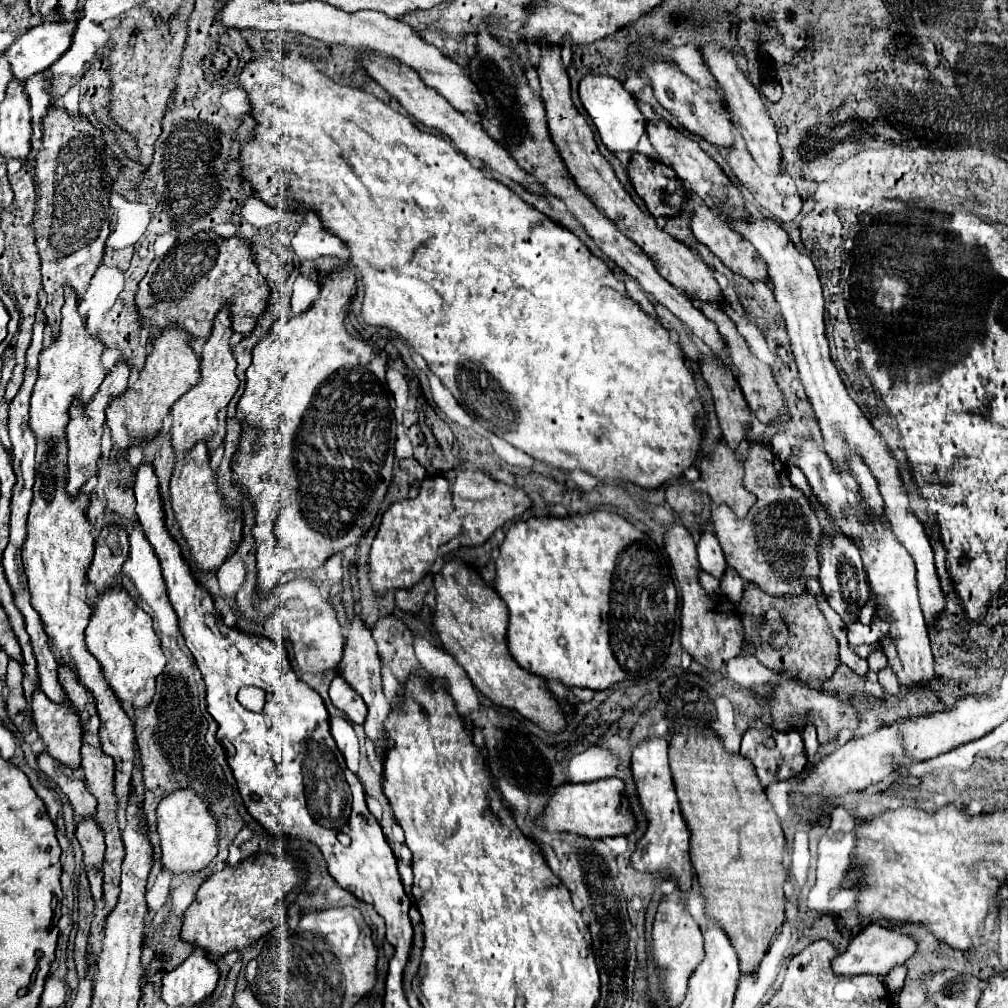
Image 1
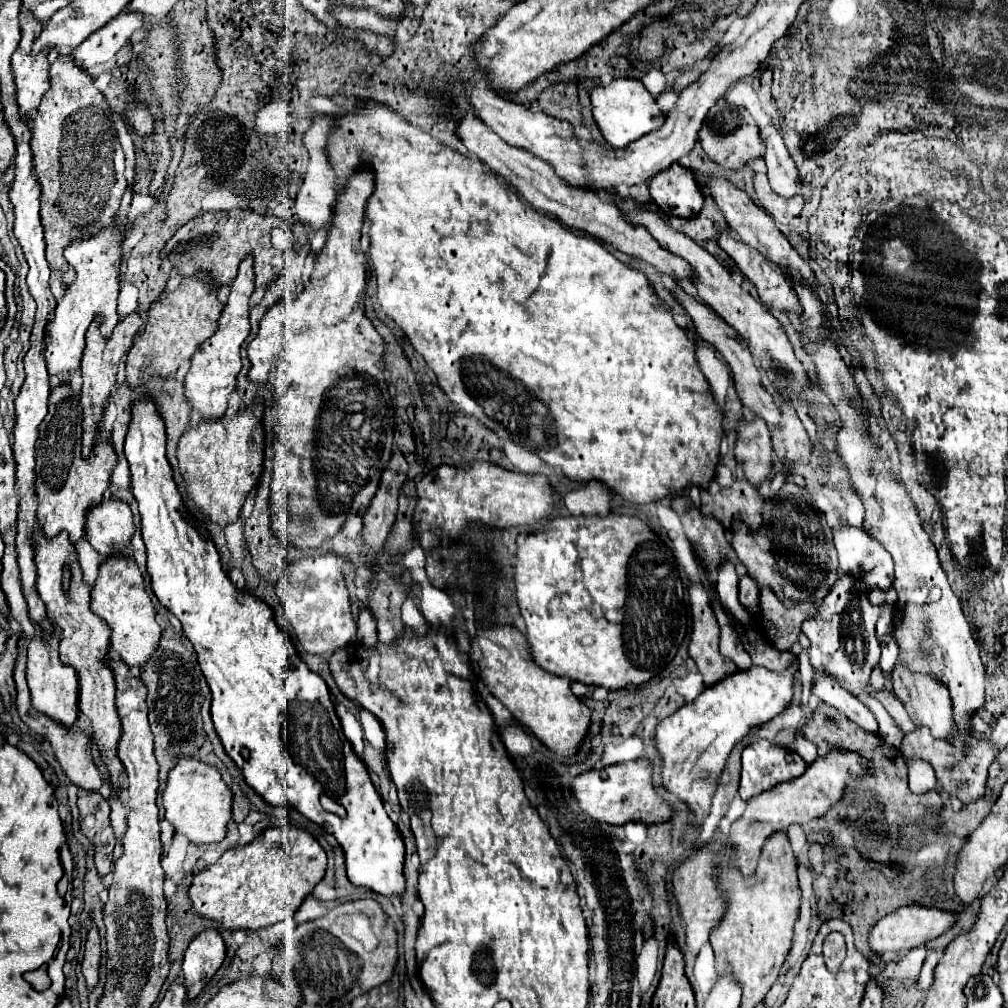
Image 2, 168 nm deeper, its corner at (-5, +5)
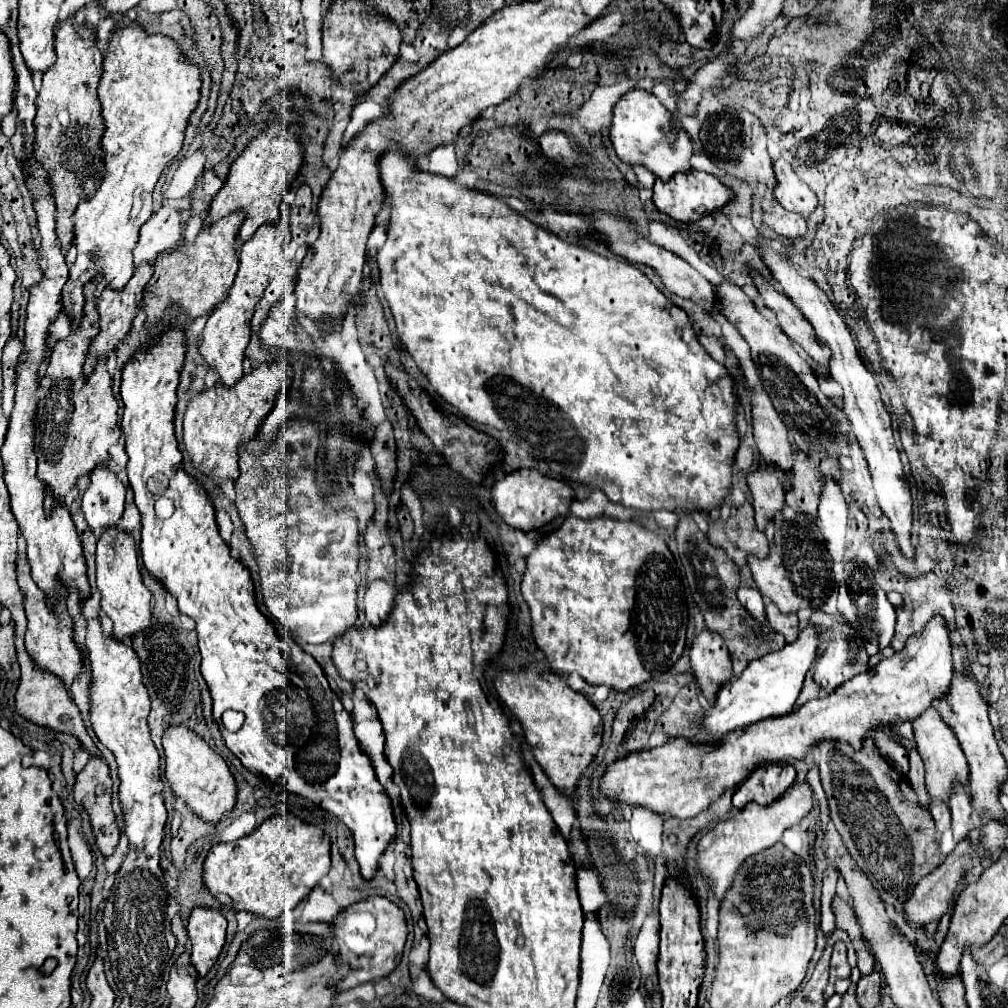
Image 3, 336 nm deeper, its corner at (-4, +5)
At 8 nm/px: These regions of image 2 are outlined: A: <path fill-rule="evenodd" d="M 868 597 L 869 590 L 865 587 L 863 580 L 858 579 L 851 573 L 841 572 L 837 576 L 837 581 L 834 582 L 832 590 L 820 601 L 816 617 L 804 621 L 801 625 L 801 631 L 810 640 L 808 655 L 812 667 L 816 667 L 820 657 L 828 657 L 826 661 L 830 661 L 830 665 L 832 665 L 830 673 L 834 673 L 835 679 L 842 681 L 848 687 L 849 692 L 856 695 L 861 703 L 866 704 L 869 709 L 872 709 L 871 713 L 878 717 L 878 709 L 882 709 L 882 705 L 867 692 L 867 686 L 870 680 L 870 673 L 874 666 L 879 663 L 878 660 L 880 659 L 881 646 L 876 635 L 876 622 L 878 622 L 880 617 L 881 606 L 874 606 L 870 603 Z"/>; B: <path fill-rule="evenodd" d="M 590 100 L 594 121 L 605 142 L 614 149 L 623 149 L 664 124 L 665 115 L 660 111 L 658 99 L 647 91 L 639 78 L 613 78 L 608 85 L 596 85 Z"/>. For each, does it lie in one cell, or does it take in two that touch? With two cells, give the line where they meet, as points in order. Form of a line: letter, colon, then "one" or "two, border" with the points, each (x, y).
A: one
B: one

